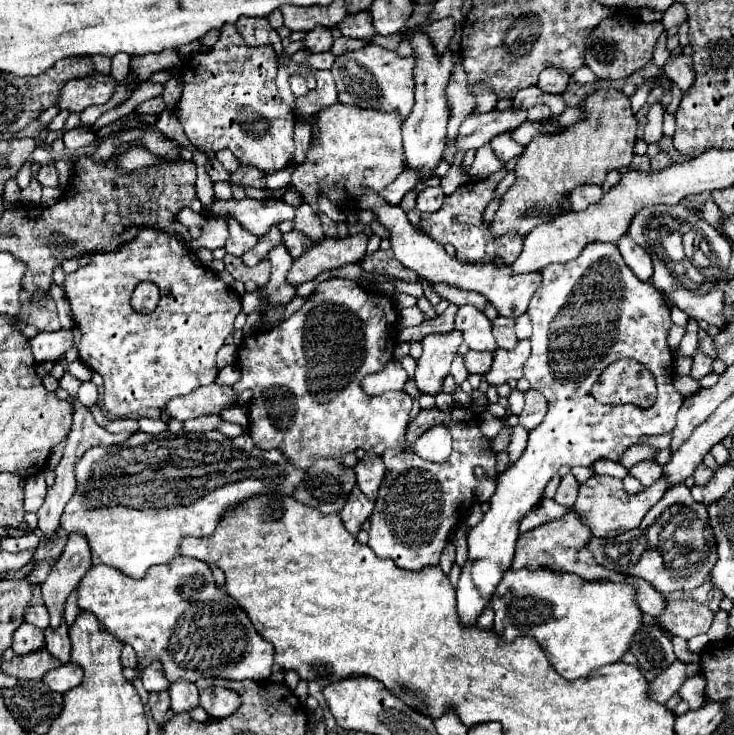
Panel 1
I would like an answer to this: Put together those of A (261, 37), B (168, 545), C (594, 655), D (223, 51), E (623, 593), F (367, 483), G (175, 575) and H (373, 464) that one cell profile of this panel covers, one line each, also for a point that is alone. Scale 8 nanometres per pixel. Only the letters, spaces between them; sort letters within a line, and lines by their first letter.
A
B
C E
D
F H
G

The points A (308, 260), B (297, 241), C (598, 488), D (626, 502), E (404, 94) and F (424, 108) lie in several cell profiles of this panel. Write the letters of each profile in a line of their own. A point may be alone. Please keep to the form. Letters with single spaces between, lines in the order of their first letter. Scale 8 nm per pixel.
A
B
C D
E
F

